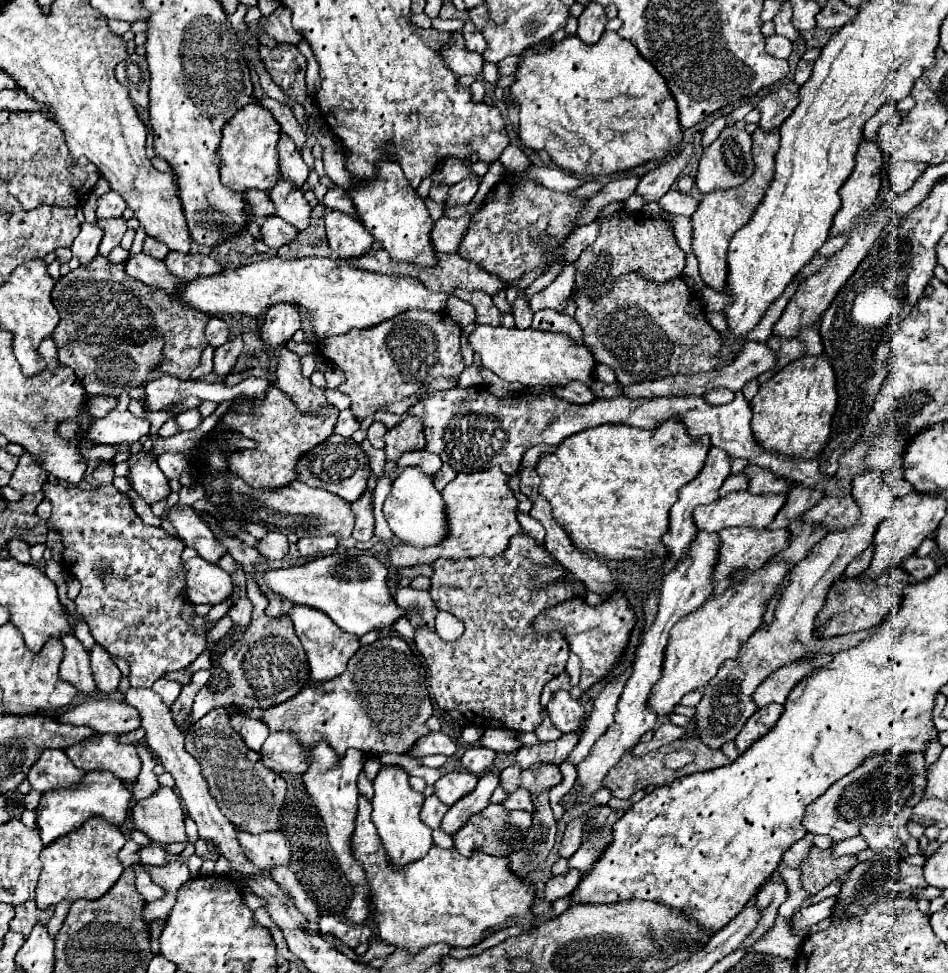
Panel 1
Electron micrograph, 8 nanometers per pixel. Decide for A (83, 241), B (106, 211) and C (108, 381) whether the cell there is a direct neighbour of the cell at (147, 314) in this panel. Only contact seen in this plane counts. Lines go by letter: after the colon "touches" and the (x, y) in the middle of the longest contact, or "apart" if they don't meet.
A: touches (91, 261)
B: apart
C: touches (125, 342)

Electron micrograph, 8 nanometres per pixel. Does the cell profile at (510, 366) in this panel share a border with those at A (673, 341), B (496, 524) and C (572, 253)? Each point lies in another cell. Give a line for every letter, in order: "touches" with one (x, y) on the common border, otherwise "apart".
A: touches (591, 351)
B: apart
C: apart

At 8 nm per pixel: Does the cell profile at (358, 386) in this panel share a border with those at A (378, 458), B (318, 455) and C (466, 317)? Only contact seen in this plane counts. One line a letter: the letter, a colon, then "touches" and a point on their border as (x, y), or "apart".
A: apart
B: apart
C: touches (453, 320)

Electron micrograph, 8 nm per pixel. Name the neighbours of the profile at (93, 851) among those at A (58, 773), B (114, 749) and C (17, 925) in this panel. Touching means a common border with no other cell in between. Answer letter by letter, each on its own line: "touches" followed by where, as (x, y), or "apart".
A: apart
B: apart
C: touches (41, 908)

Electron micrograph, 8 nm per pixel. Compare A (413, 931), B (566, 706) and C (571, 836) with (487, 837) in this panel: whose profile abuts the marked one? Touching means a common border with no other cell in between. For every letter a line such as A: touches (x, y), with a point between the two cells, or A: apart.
A: touches (476, 851)
B: apart
C: apart

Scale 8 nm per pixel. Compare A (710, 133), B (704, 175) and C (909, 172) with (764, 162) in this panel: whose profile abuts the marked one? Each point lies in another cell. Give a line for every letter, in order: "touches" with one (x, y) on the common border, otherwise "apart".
A: apart
B: touches (746, 179)
C: apart

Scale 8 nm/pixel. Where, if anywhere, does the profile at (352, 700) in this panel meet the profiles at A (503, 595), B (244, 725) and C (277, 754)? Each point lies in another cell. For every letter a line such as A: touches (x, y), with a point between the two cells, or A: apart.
A: touches (428, 686)
B: touches (265, 725)
C: touches (295, 739)

